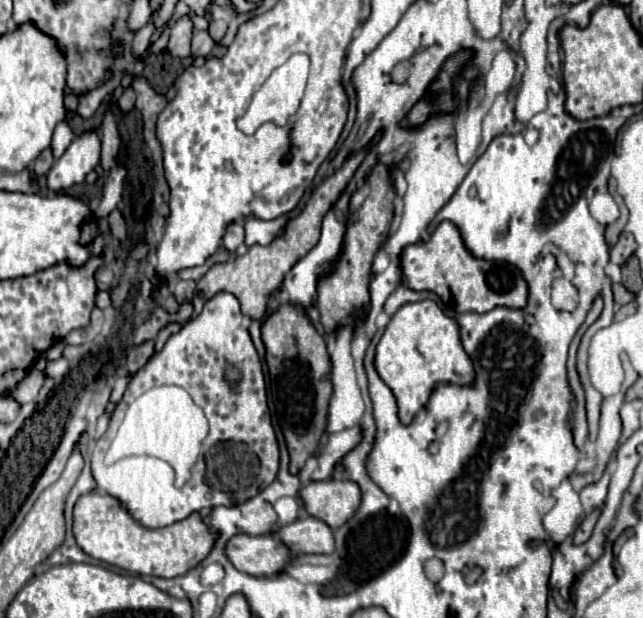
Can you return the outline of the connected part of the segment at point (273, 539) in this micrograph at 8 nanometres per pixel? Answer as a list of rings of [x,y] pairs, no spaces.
[[[236,534],[226,544],[226,556],[236,570],[252,576],[270,576],[282,572],[284,564],[292,558],[290,550],[278,536],[248,536]]]

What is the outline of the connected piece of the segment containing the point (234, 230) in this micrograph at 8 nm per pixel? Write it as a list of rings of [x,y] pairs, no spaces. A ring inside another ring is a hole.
[[[232,222],[232,224],[228,226],[224,238],[222,238],[222,244],[224,244],[224,248],[230,250],[230,252],[240,250],[242,244],[244,244],[244,224],[242,224],[242,222]]]

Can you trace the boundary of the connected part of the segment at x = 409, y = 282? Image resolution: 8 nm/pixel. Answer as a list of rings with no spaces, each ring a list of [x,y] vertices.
[[[440,222],[430,240],[410,244],[400,254],[402,282],[410,290],[428,290],[440,296],[442,302],[454,304],[454,312],[488,312],[496,306],[524,308],[528,286],[516,266],[508,262],[488,262],[474,258],[452,222]]]

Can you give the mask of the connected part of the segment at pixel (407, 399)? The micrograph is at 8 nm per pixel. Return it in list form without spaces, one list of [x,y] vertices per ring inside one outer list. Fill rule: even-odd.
[[[434,300],[404,304],[390,318],[376,346],[374,368],[396,398],[398,418],[402,424],[412,422],[416,412],[428,402],[430,390],[436,382],[470,384],[474,378],[472,360],[460,344],[458,322],[448,318]]]

